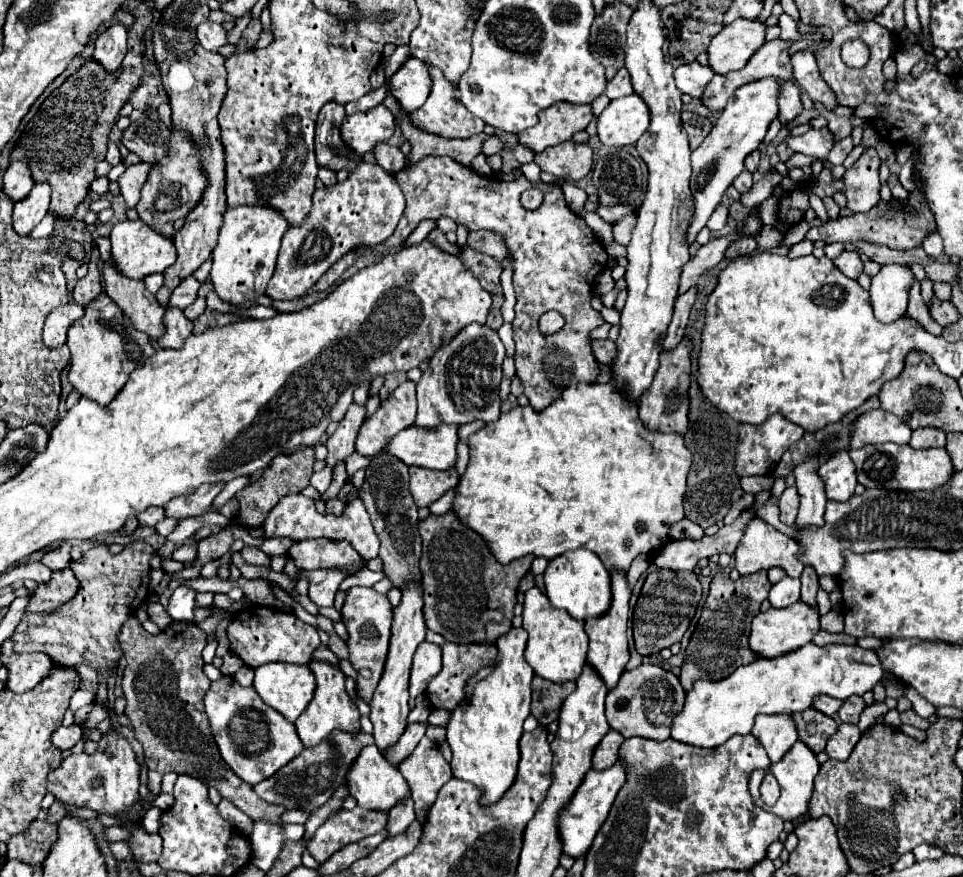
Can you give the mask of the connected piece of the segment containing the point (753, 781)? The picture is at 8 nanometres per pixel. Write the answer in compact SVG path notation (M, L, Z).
M755 770L751 774L751 778L749 778L749 790L751 790L751 796L753 796L753 800L755 800L757 806L763 806L763 800L759 796L759 786L763 782L763 778L765 778L765 770Z

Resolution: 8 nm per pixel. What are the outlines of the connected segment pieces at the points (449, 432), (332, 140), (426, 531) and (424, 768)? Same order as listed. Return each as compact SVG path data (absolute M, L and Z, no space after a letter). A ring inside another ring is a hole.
M439 424L435 428L411 426L399 432L387 448L379 454L389 454L399 458L407 466L423 466L431 470L447 470L455 466L457 446L457 426Z
M329 102L319 112L317 132L315 132L317 164L331 168L335 172L339 172L343 168L347 168L351 172L355 168L355 164L361 164L361 156L353 154L341 140L339 126L341 126L343 118L345 118L345 108L335 102Z
M453 512L425 518L419 524L419 534L423 542L419 566L423 574L423 614L427 628L455 644L475 642L477 632L483 632L485 640L493 644L501 634L509 632L517 586L529 572L535 556L517 558L507 566L499 564L485 540L459 524Z
M423 738L421 744L411 752L411 756L399 762L397 770L403 774L411 788L417 820L425 820L423 810L431 808L439 788L453 778L451 766L441 756L437 744L429 738Z

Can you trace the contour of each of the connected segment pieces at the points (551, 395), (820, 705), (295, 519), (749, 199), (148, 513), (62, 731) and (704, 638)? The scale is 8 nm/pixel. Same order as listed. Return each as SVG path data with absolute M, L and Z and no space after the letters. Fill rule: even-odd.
M427 156L427 158L419 160L415 166L403 168L403 172L395 174L395 178L405 194L405 200L407 200L403 220L399 220L399 226L395 228L393 236L389 236L383 244L375 246L375 250L379 250L379 252L393 250L401 242L405 242L407 236L425 218L439 220L441 216L449 216L451 220L455 220L455 224L463 224L469 230L489 228L489 230L501 234L505 238L507 248L513 252L513 258L515 258L515 272L513 272L513 286L515 286L515 296L517 296L515 320L513 320L515 368L517 368L517 376L521 378L521 382L525 386L523 394L529 398L529 404L535 410L543 410L551 402L561 398L563 390L567 390L569 386L587 384L587 382L591 384L599 374L599 364L595 362L595 358L591 354L589 332L593 328L601 326L603 318L599 312L595 312L591 308L591 288L593 288L593 280L597 278L597 274L607 266L607 252L595 240L593 230L583 222L583 218L577 216L567 206L563 192L557 184L543 184L543 182L535 184L535 188L539 188L543 192L543 196L547 196L547 198L543 200L543 204L537 210L531 212L519 204L521 192L531 188L531 182L519 170L515 172L515 176L517 176L517 180L513 180L513 182L503 182L499 178L485 178L485 176L479 176L473 168L461 166L459 162L451 160L449 156ZM549 310L557 310L565 318L565 326L559 332L551 334L551 338L541 334L539 326L537 326L541 314L545 314Z
M817 696L813 708L819 710L819 712L823 712L823 714L827 714L827 716L835 716L837 710L841 708L841 704L843 704L841 700L835 700L831 696Z
M287 494L283 496L275 508L269 512L267 520L263 522L263 530L267 538L291 538L293 542L299 542L303 538L331 538L331 540L349 540L351 546L359 555L369 561L378 556L379 538L371 526L369 514L361 502L361 498L353 498L345 504L345 510L341 516L333 514L319 514L315 510L315 502L303 494Z
M775 172L775 174L771 174L771 176L763 176L759 182L753 184L753 188L751 188L749 192L741 194L741 204L747 206L747 208L757 206L761 200L765 200L765 198L769 198L769 196L773 194L773 188L779 186L781 178L783 178L783 176L781 176L779 172Z
M147 508L145 512L141 512L137 516L137 522L139 522L139 526L155 526L163 518L165 518L163 508Z
M73 724L73 726L59 726L59 728L51 734L51 742L53 742L55 748L59 748L59 750L69 750L69 748L73 748L79 740L81 740L81 726L77 726L77 724Z
M759 570L749 576L741 576L739 580L731 580L727 572L717 572L711 580L711 590L705 600L699 624L691 636L691 642L685 650L685 662L681 666L681 684L685 690L693 686L695 680L721 680L729 676L743 664L749 664L757 658L747 644L747 636L751 630L753 616L759 614L761 602L767 598L771 582L767 580L767 572Z

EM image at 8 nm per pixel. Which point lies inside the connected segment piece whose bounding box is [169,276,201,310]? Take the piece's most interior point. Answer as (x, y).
(184, 294)

